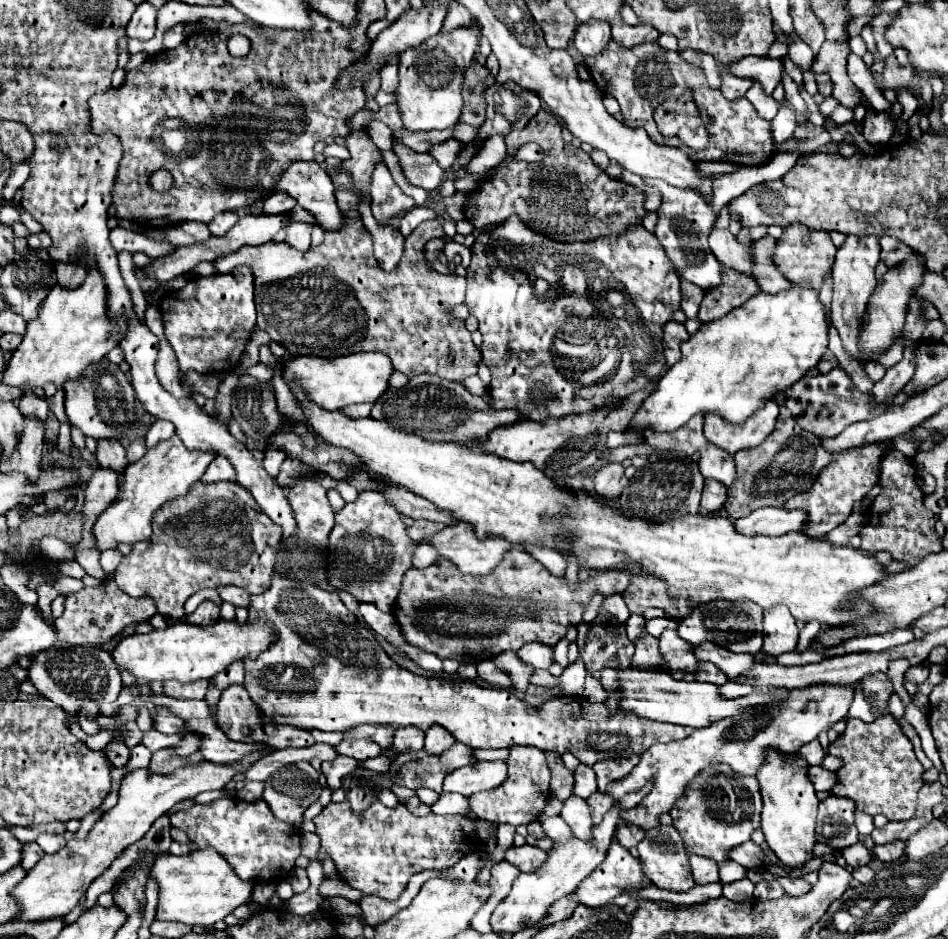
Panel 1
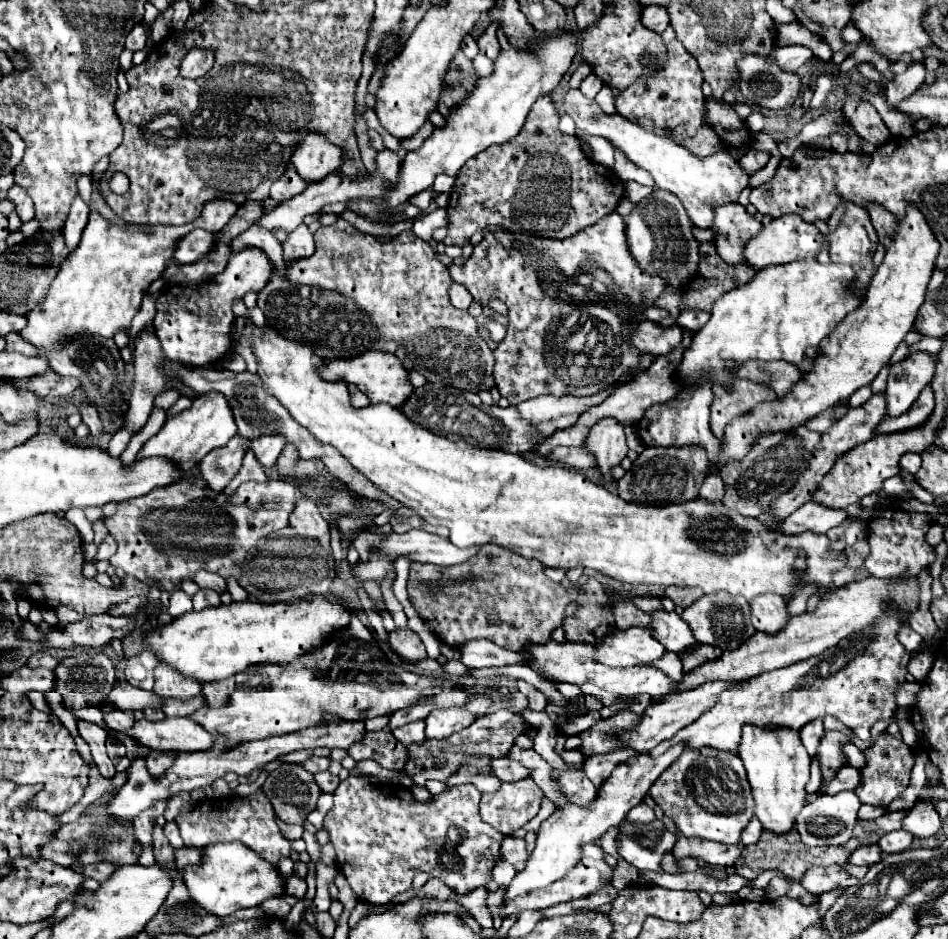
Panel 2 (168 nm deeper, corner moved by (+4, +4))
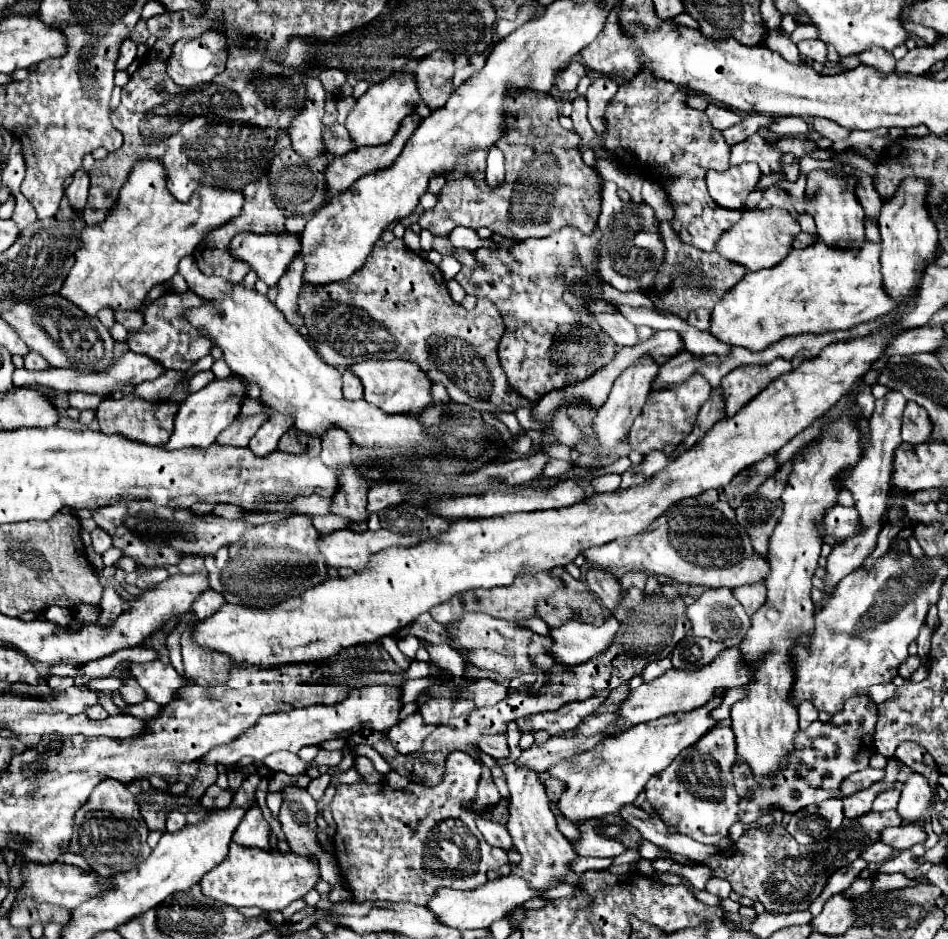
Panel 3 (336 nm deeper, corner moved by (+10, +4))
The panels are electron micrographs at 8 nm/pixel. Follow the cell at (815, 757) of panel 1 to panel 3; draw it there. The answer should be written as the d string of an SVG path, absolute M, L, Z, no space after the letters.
M802 701L798 705L798 715L800 715L800 729L806 729L814 719L818 719L818 709L812 703Z

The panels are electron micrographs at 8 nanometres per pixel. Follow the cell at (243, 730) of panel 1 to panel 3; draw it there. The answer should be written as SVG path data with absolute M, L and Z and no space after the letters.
M192 613L190 621L180 637L186 677L196 681L198 685L222 685L222 683L226 683L232 661L228 661L226 655L208 653L208 649L200 649L200 645L192 645L192 637L188 637L188 629L192 629L192 625L196 625L196 621L198 621L198 617Z

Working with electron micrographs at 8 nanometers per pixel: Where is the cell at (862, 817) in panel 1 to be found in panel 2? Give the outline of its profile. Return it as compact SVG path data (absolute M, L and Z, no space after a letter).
M862 805L860 807L860 813L858 813L858 819L876 819L876 817L880 817L880 815L884 815L884 809L882 807L872 807L872 805Z

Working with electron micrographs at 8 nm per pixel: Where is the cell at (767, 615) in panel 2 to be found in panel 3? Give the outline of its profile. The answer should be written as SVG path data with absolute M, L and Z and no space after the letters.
M762 583L736 587L736 589L732 589L732 593L740 601L740 605L746 609L748 615L754 615L766 601L766 587Z

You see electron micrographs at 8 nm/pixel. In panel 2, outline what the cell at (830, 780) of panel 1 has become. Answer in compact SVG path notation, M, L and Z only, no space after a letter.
M842 767L842 769L838 769L838 773L834 773L834 777L830 781L822 781L820 791L828 793L828 795L834 795L834 793L840 793L840 791L846 791L846 789L854 791L858 787L858 781L860 781L858 769Z

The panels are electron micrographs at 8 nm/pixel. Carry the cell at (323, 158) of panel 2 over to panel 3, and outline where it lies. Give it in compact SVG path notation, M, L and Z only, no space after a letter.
M308 77L304 85L306 85L304 109L290 121L288 133L294 151L304 159L312 159L324 153L322 115L324 115L326 93L320 81L316 81L316 77Z

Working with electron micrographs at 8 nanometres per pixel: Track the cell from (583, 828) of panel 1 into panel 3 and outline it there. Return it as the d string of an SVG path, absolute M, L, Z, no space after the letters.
M486 735L478 741L478 747L494 759L506 759L510 755L506 735Z

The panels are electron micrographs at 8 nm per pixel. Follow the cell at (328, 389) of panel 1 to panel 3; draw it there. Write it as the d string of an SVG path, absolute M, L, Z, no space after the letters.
M368 359L362 363L356 363L352 369L352 373L356 373L364 385L364 399L376 407L380 407L384 413L418 413L424 407L428 407L432 403L432 381L430 377L416 367L412 361L376 361L376 359Z

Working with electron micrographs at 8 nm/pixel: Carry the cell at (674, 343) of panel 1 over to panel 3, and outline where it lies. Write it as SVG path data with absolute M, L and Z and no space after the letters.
M594 313L594 321L600 325L600 329L612 337L612 341L620 347L624 345L636 345L638 337L636 337L636 327L620 317L620 313Z

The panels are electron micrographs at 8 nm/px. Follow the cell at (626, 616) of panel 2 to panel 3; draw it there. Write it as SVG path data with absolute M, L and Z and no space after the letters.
M588 569L586 571L586 583L590 587L592 593L596 593L596 597L608 607L614 611L614 607L618 605L618 601L622 599L622 593L620 593L620 581L604 571L604 569Z

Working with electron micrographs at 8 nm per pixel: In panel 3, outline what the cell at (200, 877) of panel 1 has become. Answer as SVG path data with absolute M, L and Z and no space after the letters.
M232 843L228 857L200 881L202 893L216 901L228 903L232 907L258 907L266 911L282 911L292 901L302 899L308 891L316 887L320 879L318 861L314 855L300 857L298 853L282 853L278 849L252 849Z

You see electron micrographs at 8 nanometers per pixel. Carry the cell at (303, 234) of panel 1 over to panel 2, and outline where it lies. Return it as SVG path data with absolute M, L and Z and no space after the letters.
M302 223L298 229L288 233L288 239L282 243L284 247L284 259L292 261L298 257L308 257L314 253L314 239L308 227Z

